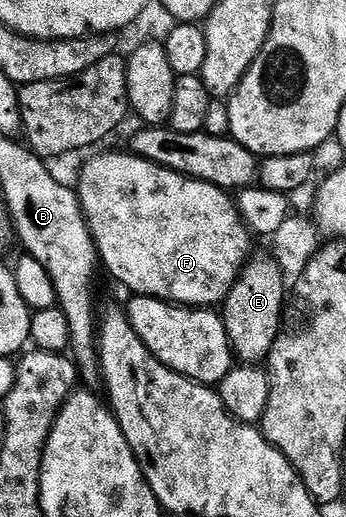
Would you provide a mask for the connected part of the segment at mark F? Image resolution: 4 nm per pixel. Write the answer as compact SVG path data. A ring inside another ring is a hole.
M130 151L103 152L100 156L93 157L84 166L83 173L79 176L77 191L79 202L83 205L83 214L87 217L87 224L91 228L91 236L95 239L95 248L99 251L102 267L104 269L108 268L111 271L112 278L120 280L128 288L128 293L137 296L152 296L158 300L165 300L188 308L219 306L230 295L231 288L239 281L239 277L252 255L252 253L250 254L251 240L253 241L252 233L244 223L243 215L239 212L238 203L233 199L230 191L221 189L216 184L207 184L204 180L192 180L190 176L183 176L179 172L163 168L159 164L154 164L152 160L136 156Z

